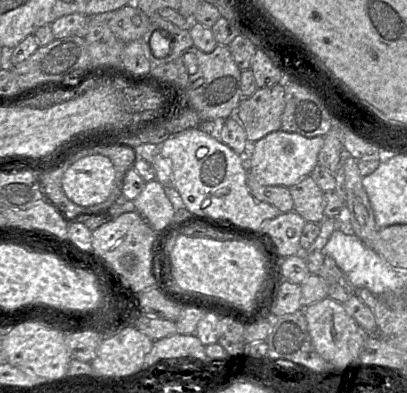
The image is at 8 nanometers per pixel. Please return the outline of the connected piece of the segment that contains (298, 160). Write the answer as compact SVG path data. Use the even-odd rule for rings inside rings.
M280 129L267 134L254 143L253 154L248 160L248 169L259 184L290 188L311 174L317 165L317 156L323 144L323 136L307 138Z

